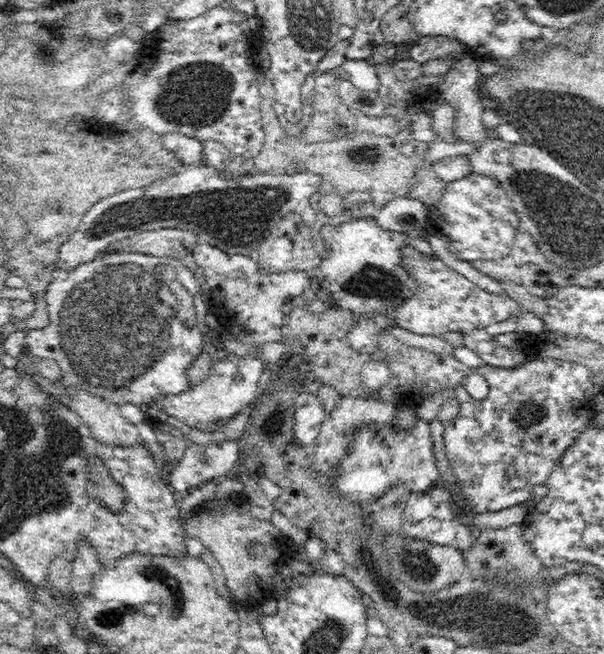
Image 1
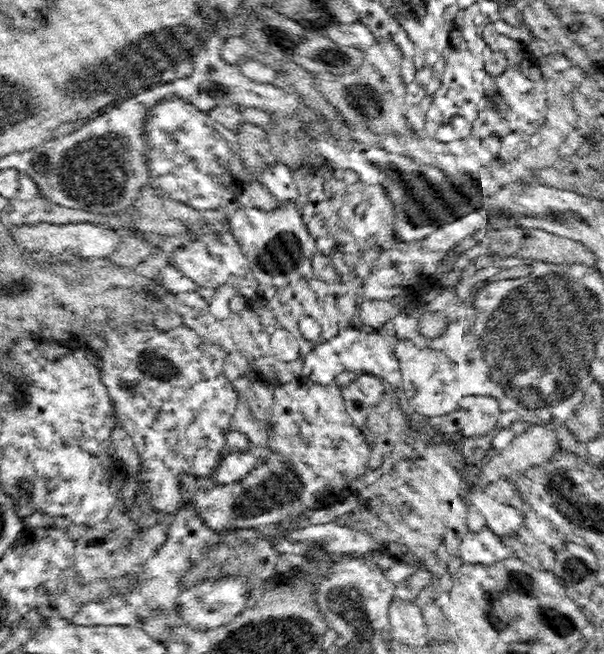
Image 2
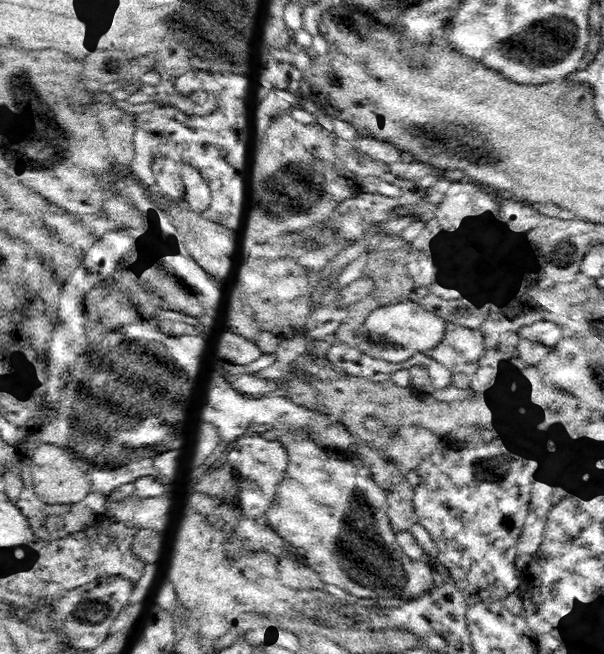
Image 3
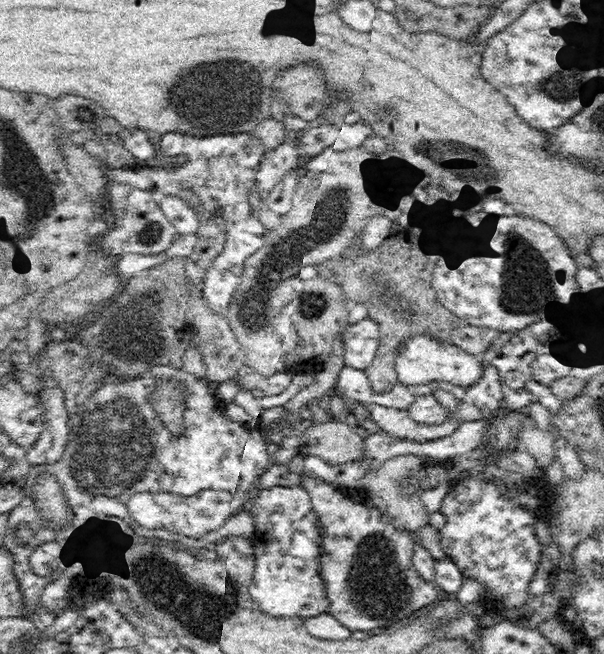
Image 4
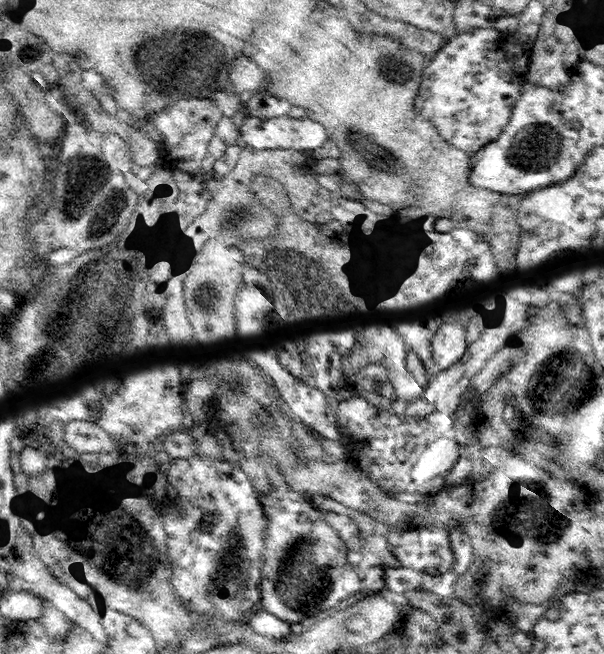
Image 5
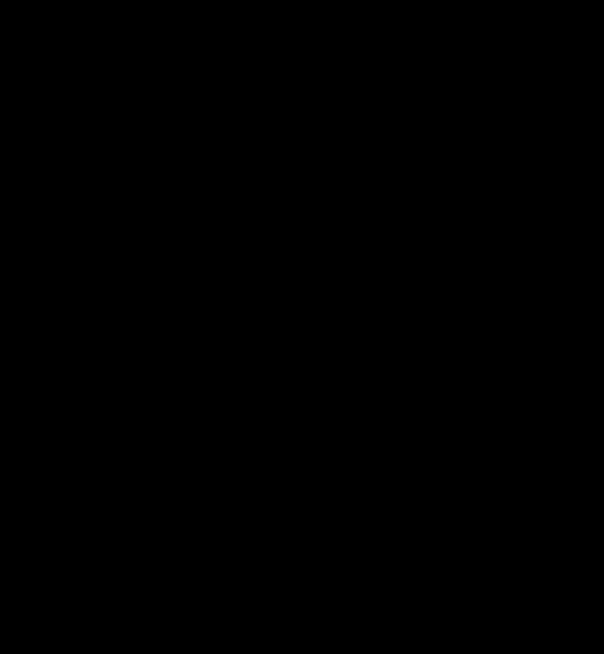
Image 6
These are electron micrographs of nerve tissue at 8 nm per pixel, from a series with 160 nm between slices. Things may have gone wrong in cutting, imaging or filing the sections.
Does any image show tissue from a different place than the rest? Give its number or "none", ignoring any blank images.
none

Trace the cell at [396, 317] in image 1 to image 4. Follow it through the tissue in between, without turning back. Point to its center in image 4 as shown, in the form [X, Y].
[488, 393]

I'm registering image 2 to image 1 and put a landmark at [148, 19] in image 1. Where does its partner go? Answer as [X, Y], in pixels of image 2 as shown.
[537, 33]

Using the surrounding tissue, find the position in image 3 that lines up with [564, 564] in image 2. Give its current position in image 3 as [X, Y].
[107, 602]

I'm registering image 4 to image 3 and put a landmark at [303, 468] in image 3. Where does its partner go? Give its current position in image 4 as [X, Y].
[326, 514]

